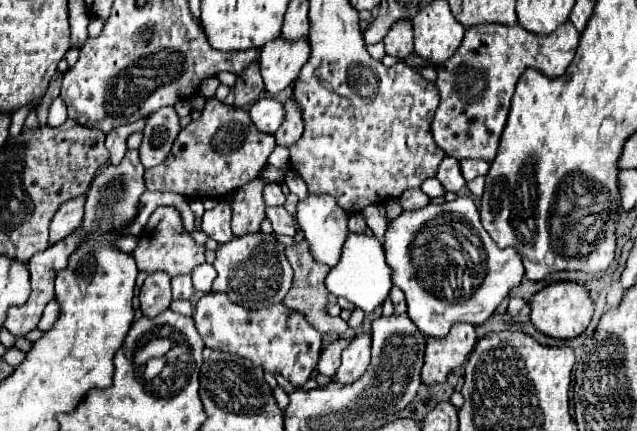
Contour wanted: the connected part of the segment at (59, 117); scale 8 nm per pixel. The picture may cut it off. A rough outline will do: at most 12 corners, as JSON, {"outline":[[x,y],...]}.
{"outline":[[56,98],[50,106],[48,126],[66,120],[66,104]]}

